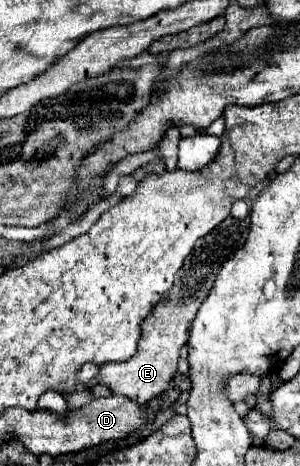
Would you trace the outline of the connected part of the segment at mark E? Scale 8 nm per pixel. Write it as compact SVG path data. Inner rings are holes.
M228 216L222 224L218 224L212 232L208 232L204 238L200 238L192 250L192 254L184 260L182 268L176 274L174 286L170 292L156 304L152 314L144 320L142 324L142 338L138 342L136 354L126 360L126 362L116 362L116 364L106 364L100 368L98 378L102 384L110 386L114 394L122 394L130 398L136 404L146 404L150 398L158 396L160 392L166 390L168 382L174 378L178 370L178 358L180 358L180 348L188 342L188 332L190 324L208 296L214 276L220 270L220 266L244 244L248 236L250 220L236 220Z

